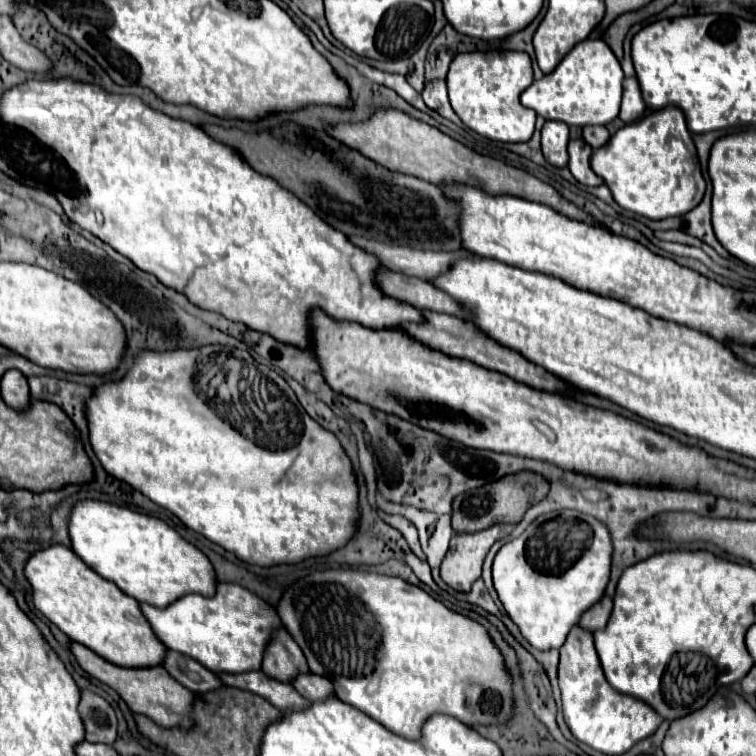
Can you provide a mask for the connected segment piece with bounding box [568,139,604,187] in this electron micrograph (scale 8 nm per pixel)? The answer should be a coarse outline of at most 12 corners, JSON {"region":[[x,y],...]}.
{"region":[[582,139],[568,143],[568,169],[582,185],[602,185],[592,171],[592,147]]}

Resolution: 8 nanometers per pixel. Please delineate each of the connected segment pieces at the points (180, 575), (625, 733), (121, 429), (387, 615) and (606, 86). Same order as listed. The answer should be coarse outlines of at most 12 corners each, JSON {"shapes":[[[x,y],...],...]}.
{"shapes":[[[102,501],[72,551],[140,603],[212,597],[210,559],[162,519]],[[592,631],[560,647],[564,719],[604,755],[626,753],[662,717],[604,677]],[[192,349],[86,403],[102,467],[244,563],[358,531],[352,461],[304,411],[248,443]],[[312,573],[278,615],[336,697],[412,739],[508,725],[486,627],[400,577]],[[602,39],[578,43],[520,97],[566,125],[618,117],[622,67]]]}

